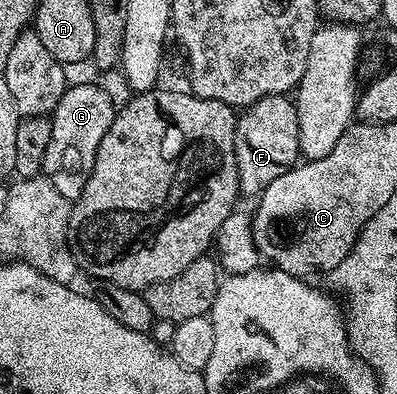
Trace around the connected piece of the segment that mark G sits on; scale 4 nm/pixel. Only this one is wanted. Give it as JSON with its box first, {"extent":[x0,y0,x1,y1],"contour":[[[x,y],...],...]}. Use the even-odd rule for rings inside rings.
{"extent":[41,83,117,202],"contour":[[[72,83],[65,90],[61,102],[57,102],[55,111],[49,117],[53,126],[53,135],[49,138],[49,146],[46,147],[41,172],[49,182],[53,182],[53,186],[57,186],[57,191],[62,194],[64,201],[73,202],[81,198],[81,190],[85,190],[85,184],[93,174],[93,164],[97,158],[97,148],[101,146],[101,138],[105,138],[109,126],[113,126],[116,111],[117,104],[111,101],[110,94],[99,84]]]}

